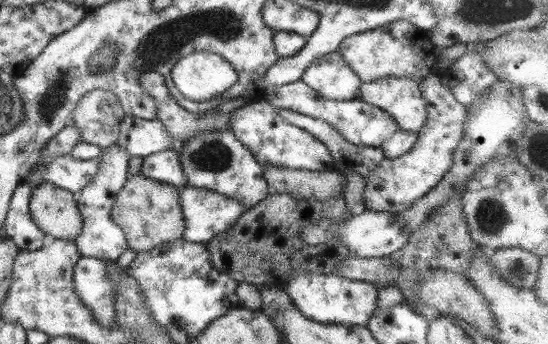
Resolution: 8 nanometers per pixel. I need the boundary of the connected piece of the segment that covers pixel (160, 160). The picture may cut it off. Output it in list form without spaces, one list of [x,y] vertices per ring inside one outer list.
[[[177,149],[163,150],[144,158],[144,163],[140,172],[146,178],[152,178],[152,181],[171,185],[179,192],[188,187],[186,175],[182,171],[180,159],[178,159]]]

